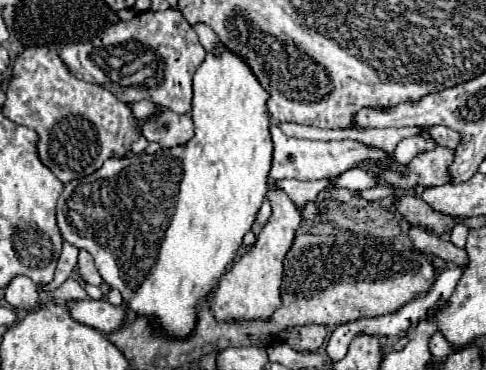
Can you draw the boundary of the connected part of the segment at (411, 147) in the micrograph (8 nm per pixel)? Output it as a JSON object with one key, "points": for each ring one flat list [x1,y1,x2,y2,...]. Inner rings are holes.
{"points":[[421,136,404,138,397,144,394,155,396,162,407,165,412,158,420,152,432,150,435,147,434,140,426,140]]}

